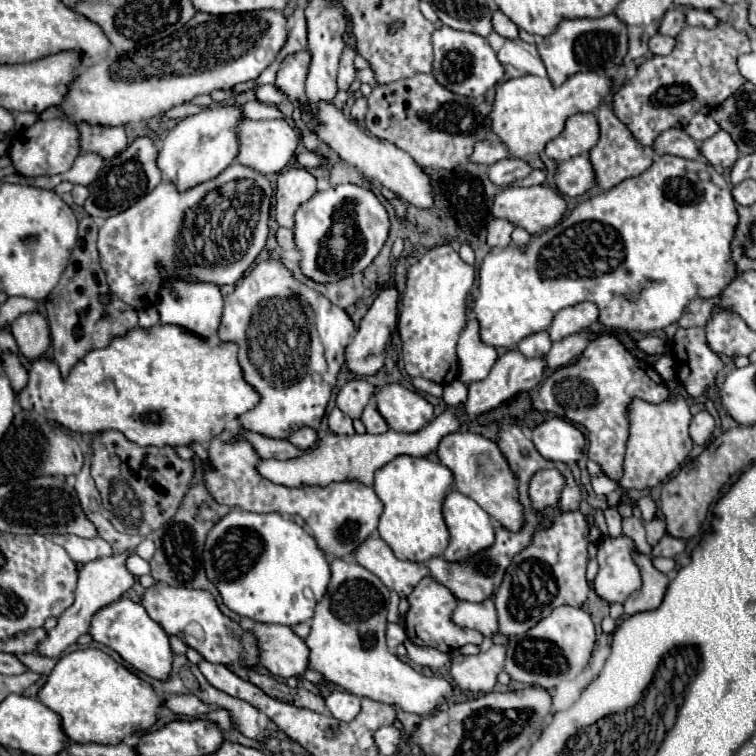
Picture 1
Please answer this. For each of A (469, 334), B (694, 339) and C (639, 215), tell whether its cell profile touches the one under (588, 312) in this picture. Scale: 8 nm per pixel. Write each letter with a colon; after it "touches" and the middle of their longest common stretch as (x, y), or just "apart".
A: apart
B: apart
C: touches (574, 305)

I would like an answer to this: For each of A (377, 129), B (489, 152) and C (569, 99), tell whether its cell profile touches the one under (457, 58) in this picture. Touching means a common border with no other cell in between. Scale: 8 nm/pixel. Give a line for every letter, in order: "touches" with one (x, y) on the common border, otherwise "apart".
A: touches (452, 91)
B: apart
C: touches (503, 76)

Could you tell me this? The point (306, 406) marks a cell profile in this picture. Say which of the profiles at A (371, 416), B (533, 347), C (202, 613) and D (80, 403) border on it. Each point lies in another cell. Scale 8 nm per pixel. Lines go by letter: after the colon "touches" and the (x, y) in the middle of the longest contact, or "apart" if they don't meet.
A: apart
B: apart
C: apart
D: touches (242, 376)

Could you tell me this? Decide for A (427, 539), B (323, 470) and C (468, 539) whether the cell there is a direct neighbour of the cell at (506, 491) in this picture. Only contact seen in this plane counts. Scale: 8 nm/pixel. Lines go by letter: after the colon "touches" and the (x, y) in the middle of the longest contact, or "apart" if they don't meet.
A: touches (449, 471)
B: touches (443, 437)
C: touches (474, 501)

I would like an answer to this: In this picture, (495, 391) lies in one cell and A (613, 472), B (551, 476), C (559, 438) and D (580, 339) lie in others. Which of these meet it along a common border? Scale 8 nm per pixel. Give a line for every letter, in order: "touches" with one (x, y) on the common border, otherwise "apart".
A: touches (542, 381)
B: apart
C: apart
D: touches (545, 362)

